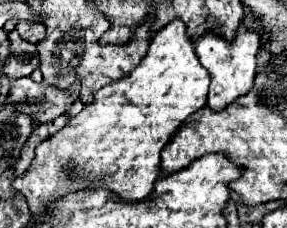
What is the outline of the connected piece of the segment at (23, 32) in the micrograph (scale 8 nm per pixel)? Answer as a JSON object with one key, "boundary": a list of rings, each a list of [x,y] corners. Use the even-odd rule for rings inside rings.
{"boundary":[[[20,20],[18,26],[16,26],[18,34],[26,40],[26,42],[32,42],[32,44],[38,44],[42,38],[44,38],[44,24],[40,22],[28,22],[28,20]]]}

